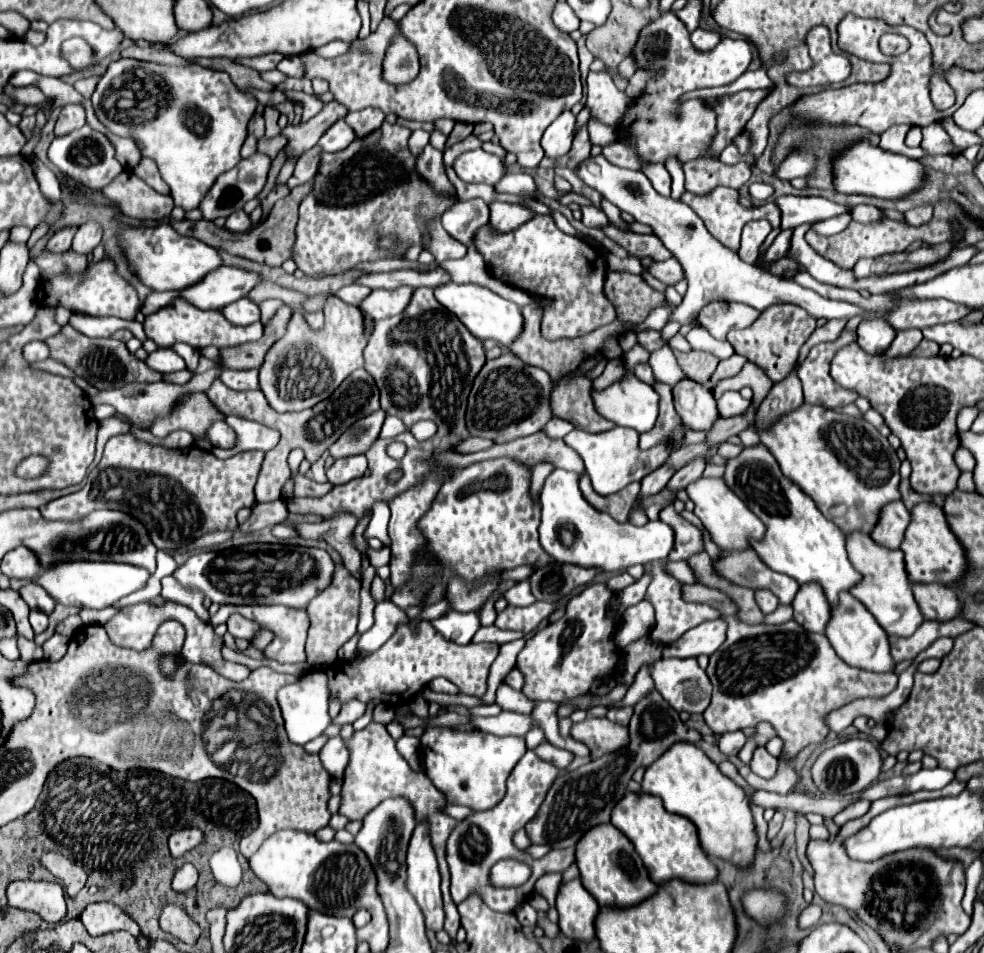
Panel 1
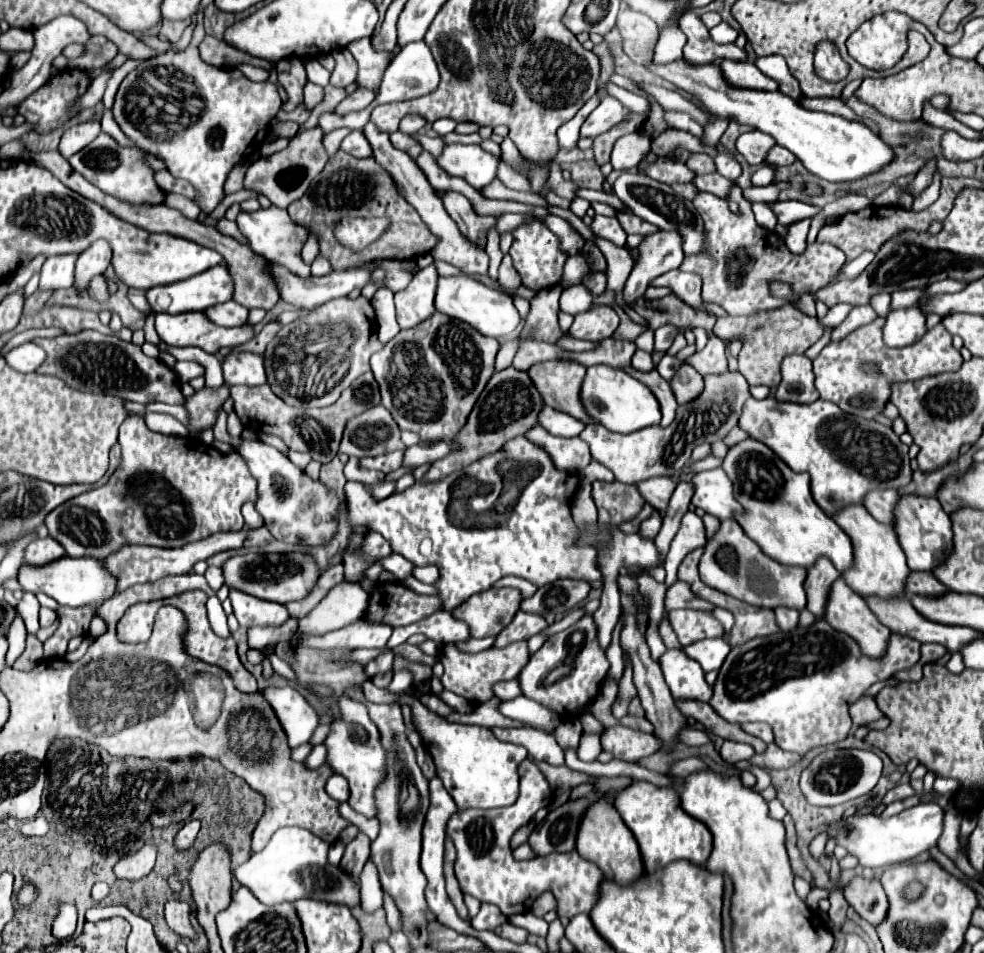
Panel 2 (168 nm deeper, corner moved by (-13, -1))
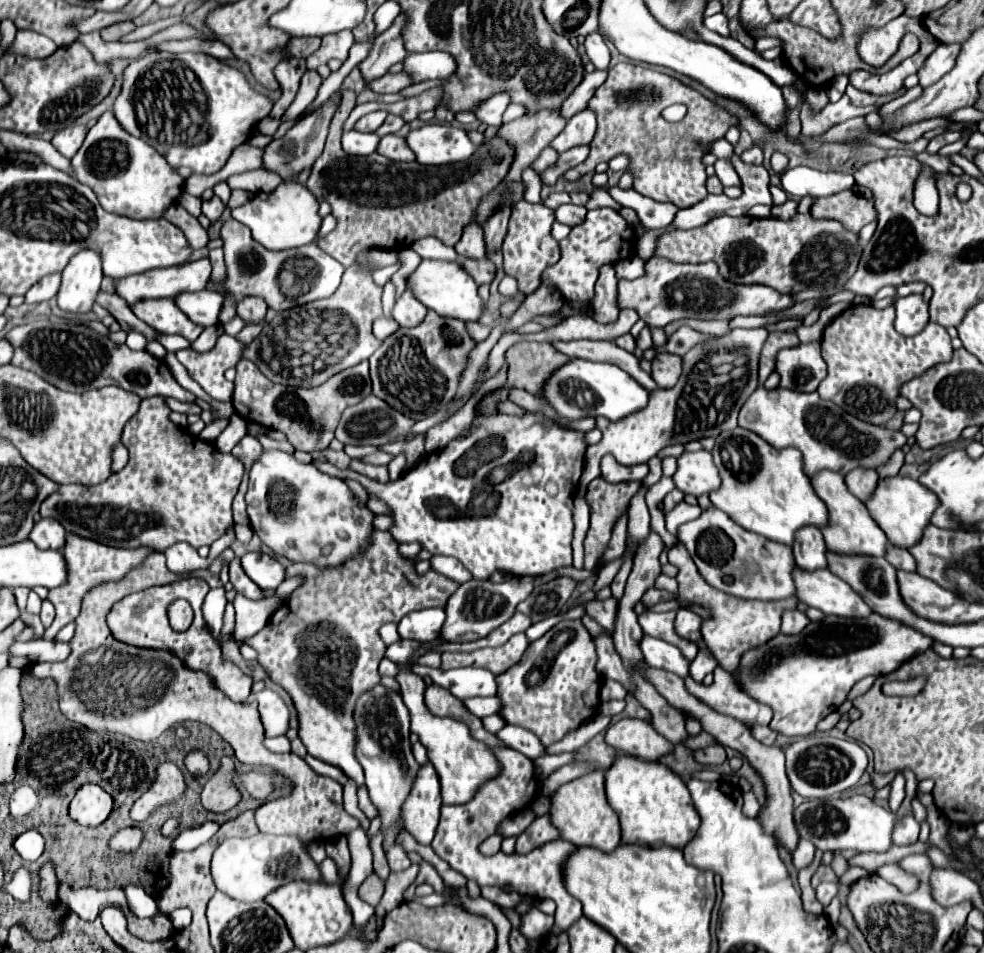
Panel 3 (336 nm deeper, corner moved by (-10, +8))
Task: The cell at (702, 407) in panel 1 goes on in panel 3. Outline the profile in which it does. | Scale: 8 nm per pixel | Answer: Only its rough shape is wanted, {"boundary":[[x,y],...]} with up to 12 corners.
{"boundary":[[658,354],[652,376],[660,388],[672,388],[682,374],[682,358]]}

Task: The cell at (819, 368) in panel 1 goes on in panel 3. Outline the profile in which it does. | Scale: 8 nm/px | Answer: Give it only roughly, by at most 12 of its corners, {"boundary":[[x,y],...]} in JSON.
{"boundary":[[858,304],[822,336],[818,394],[882,426],[904,382],[952,358],[944,326],[894,332]]}

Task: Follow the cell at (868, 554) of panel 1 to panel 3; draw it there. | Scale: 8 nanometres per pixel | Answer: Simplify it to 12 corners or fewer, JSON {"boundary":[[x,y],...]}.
{"boundary":[[844,478],[812,480],[828,506],[828,552],[882,556],[888,538]]}

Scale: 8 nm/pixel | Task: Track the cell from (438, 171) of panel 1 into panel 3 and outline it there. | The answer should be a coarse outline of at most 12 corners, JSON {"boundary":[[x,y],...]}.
{"boundary":[[468,224],[454,246],[460,256],[486,254],[484,230]]}

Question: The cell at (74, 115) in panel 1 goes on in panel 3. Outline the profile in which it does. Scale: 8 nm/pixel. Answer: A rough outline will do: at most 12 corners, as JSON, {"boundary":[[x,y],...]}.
{"boundary":[[66,126],[52,144],[62,156],[72,158],[82,146],[88,126]]}

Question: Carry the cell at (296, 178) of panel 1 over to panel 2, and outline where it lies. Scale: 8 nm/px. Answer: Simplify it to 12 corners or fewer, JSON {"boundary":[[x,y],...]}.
{"boundary":[[337,129],[325,135],[325,149],[329,155],[349,133],[349,129]]}

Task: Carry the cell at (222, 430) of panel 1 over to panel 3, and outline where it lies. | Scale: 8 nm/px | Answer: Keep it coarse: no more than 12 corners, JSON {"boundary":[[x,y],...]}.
{"boundary":[[262,450],[246,492],[276,554],[340,564],[374,514],[344,480]]}

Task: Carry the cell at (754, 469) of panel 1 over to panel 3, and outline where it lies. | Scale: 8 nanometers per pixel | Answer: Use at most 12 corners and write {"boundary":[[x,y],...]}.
{"boundary":[[754,432],[716,438],[710,500],[742,528],[792,546],[828,508],[798,450]]}

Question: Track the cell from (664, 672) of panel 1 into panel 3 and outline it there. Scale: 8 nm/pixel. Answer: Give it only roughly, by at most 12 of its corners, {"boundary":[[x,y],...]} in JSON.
{"boundary":[[644,636],[650,668],[690,676],[690,660],[674,644]]}

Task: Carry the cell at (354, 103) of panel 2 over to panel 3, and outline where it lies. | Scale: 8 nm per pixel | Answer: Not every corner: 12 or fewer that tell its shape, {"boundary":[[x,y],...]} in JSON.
{"boundary":[[386,74],[366,88],[378,94],[396,94],[406,86],[406,76]]}

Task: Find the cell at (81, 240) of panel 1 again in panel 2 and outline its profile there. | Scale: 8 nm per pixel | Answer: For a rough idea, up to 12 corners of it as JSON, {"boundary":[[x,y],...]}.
{"boundary":[[95,241],[77,257],[77,293],[111,263],[111,249]]}

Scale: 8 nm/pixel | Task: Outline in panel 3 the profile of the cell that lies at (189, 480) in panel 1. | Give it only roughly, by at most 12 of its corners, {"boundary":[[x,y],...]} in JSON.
{"boundary":[[142,400],[128,464],[40,516],[118,548],[210,546],[244,464]]}

